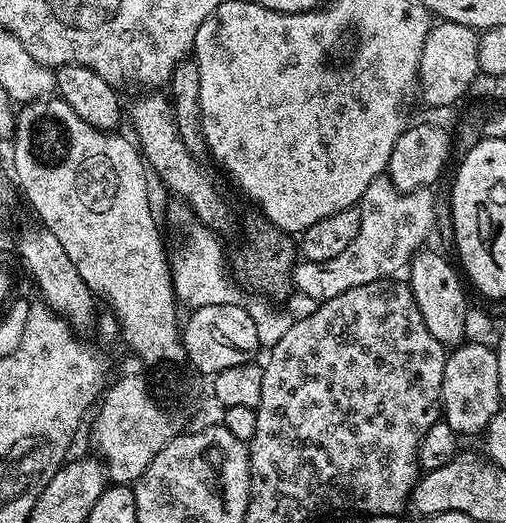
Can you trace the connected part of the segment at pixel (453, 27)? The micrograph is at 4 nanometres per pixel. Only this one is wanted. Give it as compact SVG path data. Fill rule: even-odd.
M439 20L424 39L418 68L420 97L426 105L454 105L461 97L465 98L469 85L480 72L478 68L479 34L467 25L455 21ZM439 24L439 25L438 25Z

